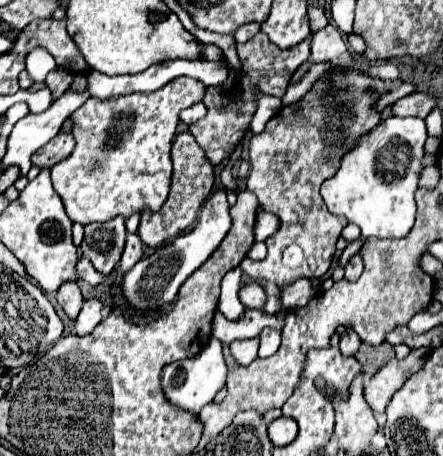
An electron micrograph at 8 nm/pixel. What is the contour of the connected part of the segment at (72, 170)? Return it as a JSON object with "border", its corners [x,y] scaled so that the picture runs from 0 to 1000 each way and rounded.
{"border":[[[402,169],[357,195],[352,204],[298,204],[289,213],[266,213],[262,221],[217,221],[199,217],[185,235],[163,248],[172,283],[163,296],[172,305],[172,327],[163,340],[117,366],[117,401],[126,423],[135,423],[149,467],[167,489],[235,489],[266,471],[289,480],[293,471],[321,471],[325,458],[343,467],[361,463],[375,445],[388,406],[388,309],[397,300],[397,279],[406,270],[406,248],[438,226],[451,226],[465,208],[465,186],[442,173]]]}

